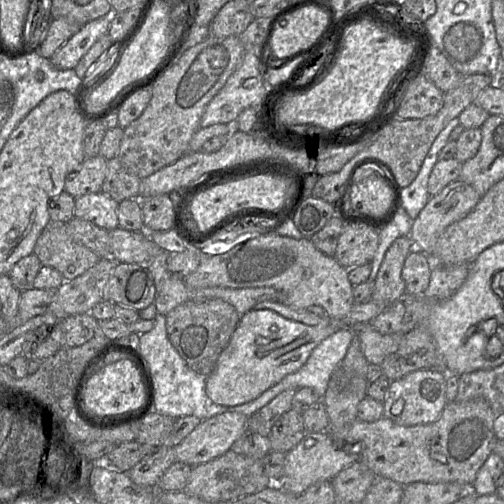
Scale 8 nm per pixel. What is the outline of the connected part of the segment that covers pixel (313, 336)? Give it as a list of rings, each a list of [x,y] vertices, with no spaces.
[[[373,300],[354,304],[350,312],[343,319],[322,319],[316,326],[308,326],[293,320],[289,320],[272,310],[251,310],[241,315],[240,321],[235,329],[228,345],[220,354],[214,370],[206,377],[206,395],[210,400],[221,406],[238,406],[248,403],[263,392],[280,382],[288,374],[299,370],[309,358],[313,349],[323,340],[335,332],[354,328],[355,325],[371,323],[380,314],[385,306],[377,305]]]

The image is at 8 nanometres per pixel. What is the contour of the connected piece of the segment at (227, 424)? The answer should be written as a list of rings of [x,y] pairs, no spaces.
[[[225,412],[201,421],[174,447],[176,461],[194,467],[218,458],[247,430],[247,421],[247,416],[237,412]]]

